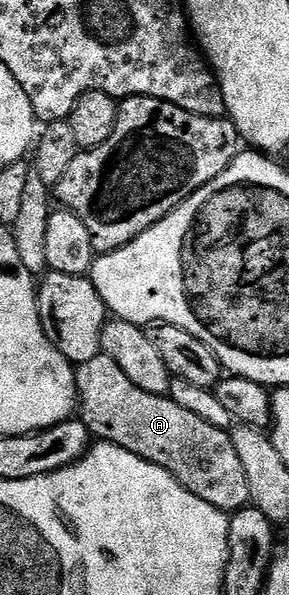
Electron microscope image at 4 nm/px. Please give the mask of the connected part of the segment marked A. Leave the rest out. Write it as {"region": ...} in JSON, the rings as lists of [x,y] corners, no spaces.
{"region":[[[101,354],[90,358],[90,362],[75,365],[75,369],[78,419],[88,427],[89,437],[106,444],[122,446],[122,450],[130,450],[130,454],[138,454],[138,458],[166,470],[186,490],[190,490],[194,498],[210,502],[210,506],[220,512],[231,514],[239,508],[249,507],[252,495],[246,482],[246,470],[242,470],[242,462],[234,451],[232,437],[225,429],[210,426],[210,422],[198,418],[198,414],[178,406],[171,395],[146,394],[146,390],[134,386],[134,382],[126,378],[126,373],[118,367],[114,358]]]}

